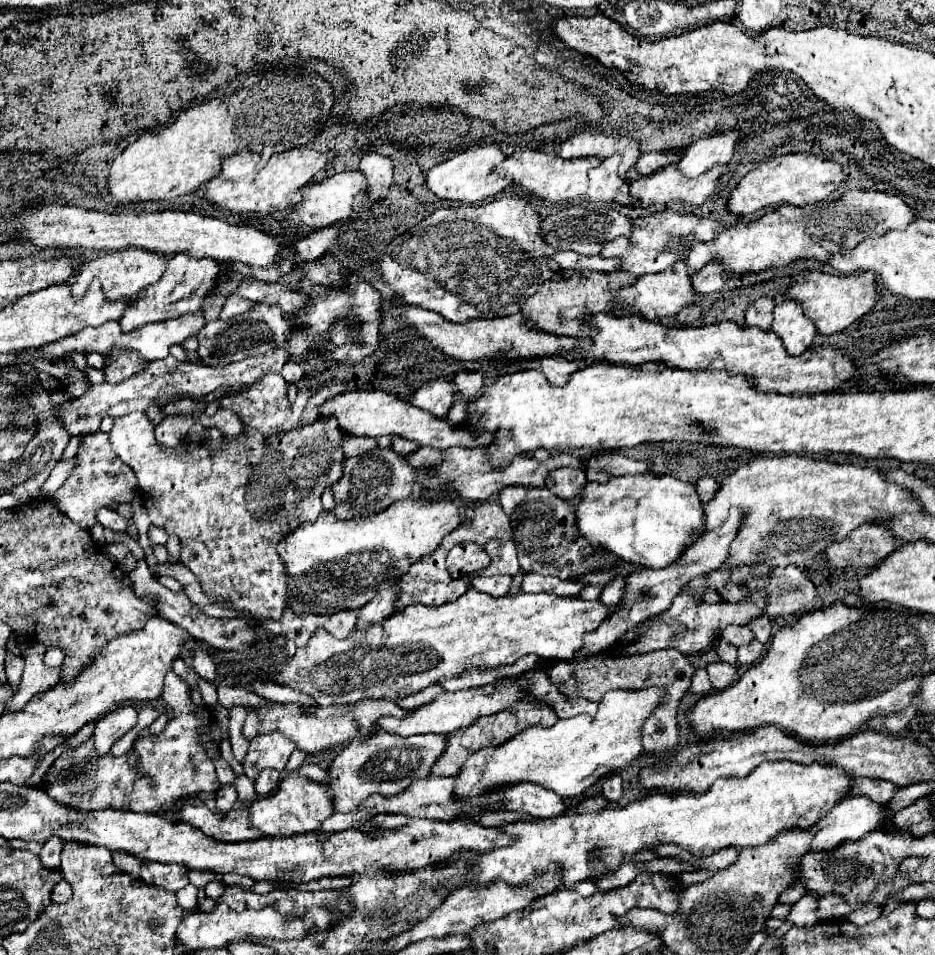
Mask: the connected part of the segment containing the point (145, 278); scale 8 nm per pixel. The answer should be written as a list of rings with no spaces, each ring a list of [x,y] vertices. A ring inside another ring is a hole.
[[[123,249],[123,251],[113,251],[107,253],[105,257],[93,259],[89,263],[85,263],[79,271],[79,275],[75,277],[75,281],[71,283],[71,293],[73,299],[81,299],[83,293],[87,291],[89,283],[93,279],[101,281],[101,289],[105,299],[135,299],[137,293],[151,283],[157,283],[157,279],[161,279],[163,271],[167,267],[167,257],[165,255],[157,255],[157,253],[149,253],[145,249]]]

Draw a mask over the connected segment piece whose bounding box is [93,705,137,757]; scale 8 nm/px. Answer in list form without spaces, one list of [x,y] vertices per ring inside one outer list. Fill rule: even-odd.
[[[129,705],[119,707],[111,713],[107,713],[103,719],[99,719],[95,733],[93,733],[93,743],[95,743],[95,753],[97,755],[107,755],[111,745],[123,735],[127,733],[131,727],[135,727],[137,723],[137,711]]]

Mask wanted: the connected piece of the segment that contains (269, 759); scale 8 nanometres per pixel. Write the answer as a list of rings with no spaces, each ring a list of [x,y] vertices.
[[[279,733],[265,735],[265,737],[257,739],[249,747],[249,753],[243,761],[245,775],[249,779],[257,779],[263,769],[283,771],[285,765],[287,765],[289,755],[293,753],[293,749],[295,749],[295,743],[291,739],[279,735]]]

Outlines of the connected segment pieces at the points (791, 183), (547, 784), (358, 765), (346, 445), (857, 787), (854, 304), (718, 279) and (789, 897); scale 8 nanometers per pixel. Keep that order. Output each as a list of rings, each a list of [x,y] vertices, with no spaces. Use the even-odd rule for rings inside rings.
[[[781,155],[751,169],[731,191],[727,211],[733,215],[749,215],[765,207],[781,207],[785,203],[803,207],[823,201],[845,179],[841,165],[817,159],[815,155]]]
[[[643,689],[643,691],[609,691],[603,701],[599,703],[599,709],[593,717],[589,715],[577,715],[571,719],[559,719],[553,727],[527,727],[519,735],[511,737],[503,745],[497,747],[485,747],[475,751],[461,767],[461,771],[455,777],[455,801],[465,805],[479,805],[493,811],[501,809],[501,791],[505,787],[513,787],[517,783],[535,783],[545,789],[555,791],[561,797],[577,797],[585,793],[591,785],[595,785],[601,777],[607,777],[611,773],[617,773],[625,765],[629,765],[635,757],[643,755],[641,747],[641,735],[639,729],[643,721],[651,715],[651,711],[661,701],[661,693],[657,689]]]
[[[375,733],[367,737],[363,743],[353,741],[345,747],[329,767],[329,781],[319,781],[321,787],[327,789],[333,797],[333,807],[337,813],[355,811],[361,803],[365,803],[371,795],[395,797],[413,781],[425,779],[431,773],[431,767],[437,763],[441,753],[445,751],[449,735],[409,735],[399,737],[393,733]]]
[[[343,437],[343,451],[347,457],[355,457],[355,455],[363,455],[371,449],[377,447],[377,441],[371,437]]]
[[[853,779],[849,795],[865,795],[867,799],[873,799],[875,803],[887,803],[893,799],[895,785],[883,779]]]
[[[809,271],[809,273],[805,273],[805,277],[799,277],[797,281],[791,283],[783,291],[783,297],[801,303],[805,315],[815,323],[819,333],[823,333],[823,335],[839,333],[875,305],[875,301],[877,301],[875,273],[865,271],[865,273],[857,273],[857,275],[829,275],[829,273],[821,273],[821,271]]]
[[[707,263],[707,265],[705,265],[705,271],[699,271],[699,273],[695,273],[695,275],[691,277],[693,291],[699,293],[699,295],[719,291],[725,281],[727,281],[727,273],[725,273],[723,267],[717,265],[717,263]]]
[[[795,883],[795,885],[791,885],[789,889],[785,889],[783,893],[781,893],[781,897],[779,897],[779,903],[797,903],[803,895],[807,893],[807,889],[805,889],[805,883]]]

